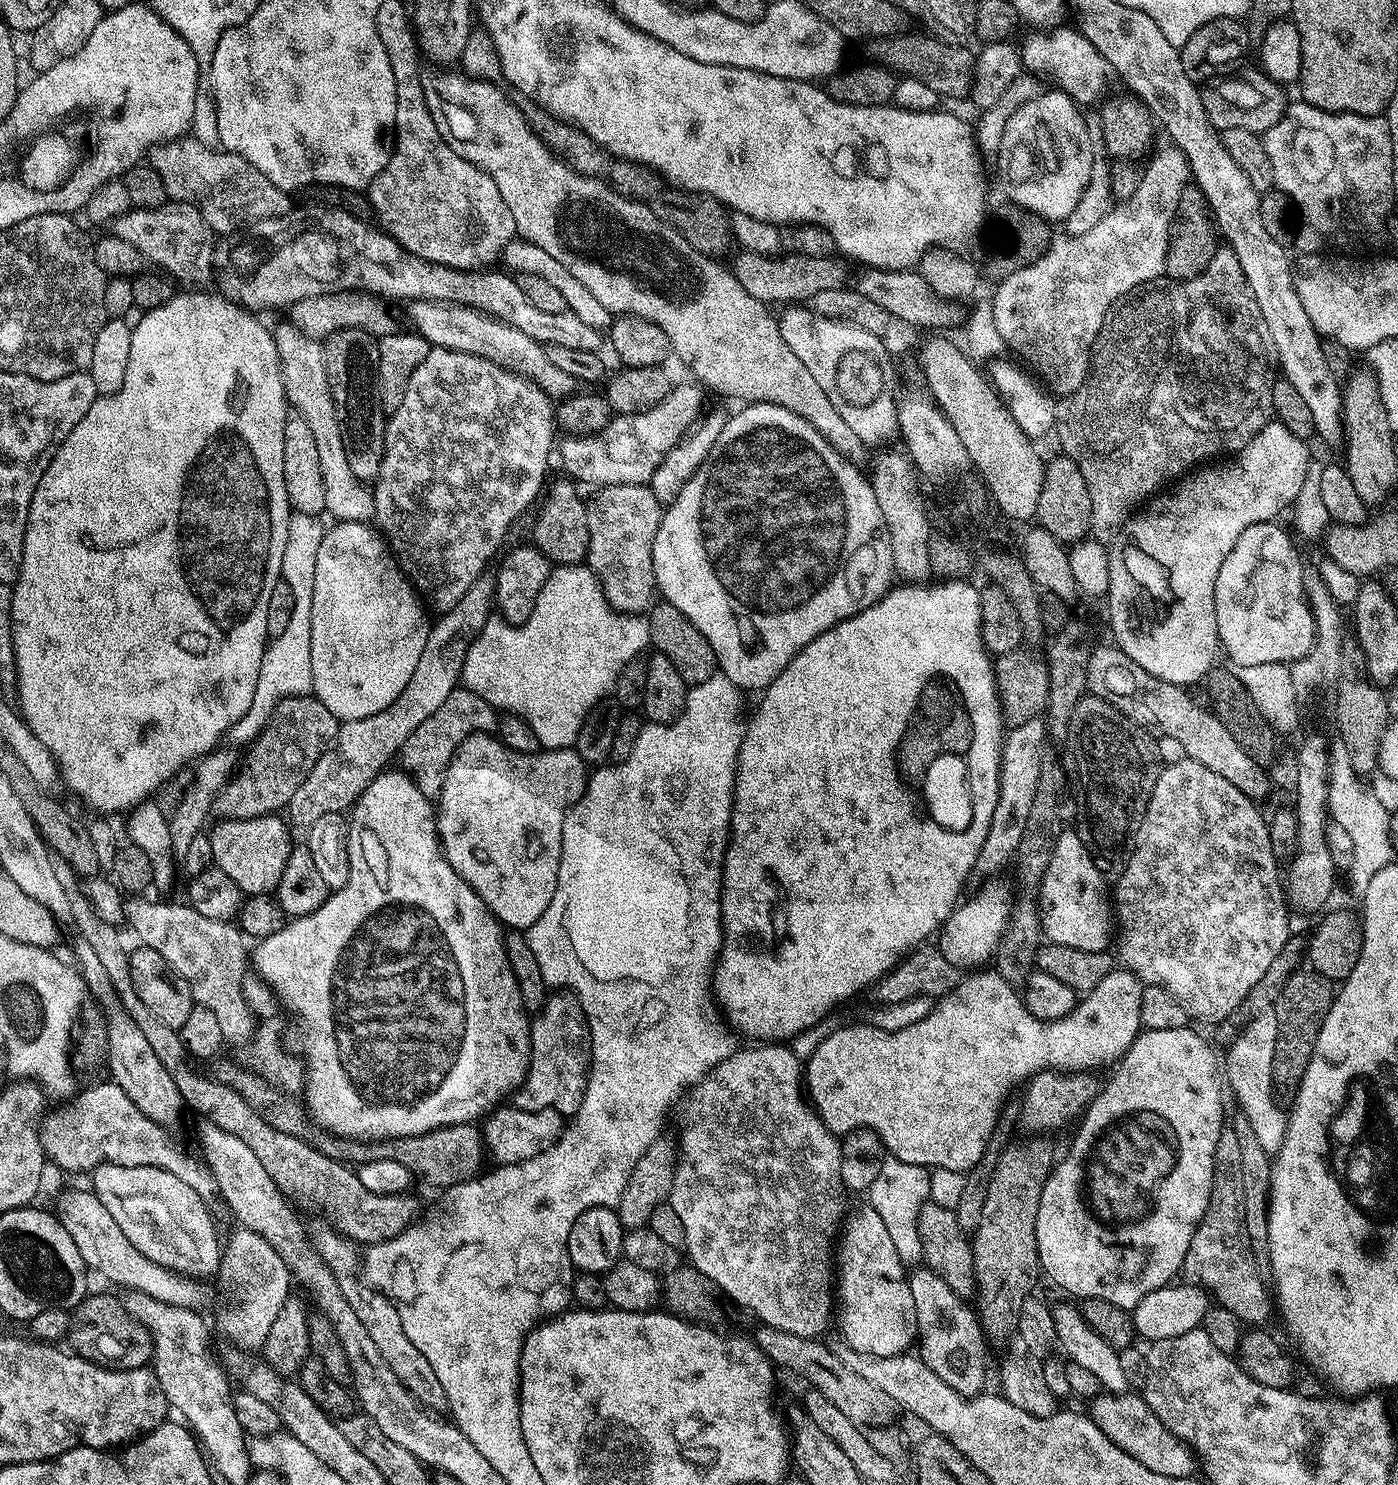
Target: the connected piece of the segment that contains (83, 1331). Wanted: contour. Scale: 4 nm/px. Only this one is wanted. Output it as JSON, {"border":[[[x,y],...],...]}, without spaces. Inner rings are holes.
{"border":[[[89,1294],[82,1303],[71,1309],[72,1321],[68,1327],[67,1343],[72,1343],[71,1351],[89,1360],[92,1364],[100,1364],[104,1368],[134,1370],[143,1368],[152,1359],[152,1339],[142,1326],[124,1308],[119,1299],[112,1296],[95,1296]]]}

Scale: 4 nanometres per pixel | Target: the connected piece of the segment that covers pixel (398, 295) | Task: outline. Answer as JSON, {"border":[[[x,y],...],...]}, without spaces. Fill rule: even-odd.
{"border":[[[320,206],[316,212],[317,221],[321,225],[328,220],[336,220],[338,224],[322,226],[322,228],[336,228],[336,236],[346,236],[344,238],[344,250],[348,246],[348,252],[344,252],[346,260],[356,260],[356,252],[350,258],[350,246],[356,250],[356,240],[360,248],[360,262],[362,262],[362,272],[358,276],[346,278],[346,290],[358,292],[370,292],[373,296],[379,296],[385,301],[408,300],[415,302],[418,300],[431,300],[433,304],[461,304],[467,308],[477,308],[479,312],[484,312],[487,316],[493,316],[495,320],[506,322],[522,334],[534,338],[545,346],[570,346],[572,350],[590,350],[600,352],[600,340],[602,344],[601,329],[588,325],[578,318],[578,314],[573,312],[563,312],[562,314],[549,314],[538,310],[538,306],[530,303],[530,298],[522,294],[522,286],[507,271],[492,272],[496,270],[469,270],[466,268],[451,268],[445,264],[435,264],[426,258],[418,258],[418,254],[408,252],[403,246],[387,232],[381,230],[378,238],[370,234],[360,226],[360,220],[354,222],[354,218],[348,218],[348,212],[343,207],[330,206],[330,214],[326,214],[326,207]],[[338,228],[346,228],[346,232],[338,232]],[[354,242],[354,244],[350,244]]]}

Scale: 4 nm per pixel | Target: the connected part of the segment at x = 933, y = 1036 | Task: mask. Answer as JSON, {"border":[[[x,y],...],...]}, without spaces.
{"border":[[[976,970],[965,975],[954,990],[950,990],[933,1003],[932,1009],[921,1021],[914,1022],[905,1029],[887,1032],[884,1029],[876,1028],[871,1022],[865,1022],[865,1024],[848,1024],[845,1028],[836,1028],[832,1033],[828,1032],[823,1037],[818,1048],[814,1050],[813,1056],[806,1060],[806,1090],[816,1112],[819,1113],[831,1132],[843,1134],[852,1132],[855,1128],[872,1128],[882,1138],[885,1149],[897,1160],[922,1164],[929,1170],[945,1168],[967,1174],[978,1162],[978,1158],[981,1158],[983,1150],[986,1149],[986,1142],[989,1141],[991,1132],[995,1130],[996,1119],[999,1118],[1005,1101],[1013,1095],[1012,1088],[1018,1087],[1020,1083],[1023,1085],[1025,1082],[1031,1081],[1032,1077],[1038,1075],[1039,1072],[1054,1071],[1065,1074],[1086,1072],[1092,1074],[1097,1071],[1095,1068],[1104,1068],[1107,1064],[1115,1065],[1124,1057],[1126,1050],[1130,1050],[1130,1046],[1142,1031],[1140,1027],[1142,983],[1132,972],[1113,970],[1110,974],[1106,974],[1106,978],[1102,978],[1102,982],[1098,982],[1098,986],[1094,986],[1094,990],[1083,993],[1082,998],[1077,999],[1074,1010],[1070,1010],[1070,1014],[1066,1014],[1066,1018],[1039,1020],[1034,1018],[1034,1014],[1030,1014],[1030,1010],[1026,1010],[1023,995],[1011,981],[1000,976],[995,970],[984,971],[986,970]]]}

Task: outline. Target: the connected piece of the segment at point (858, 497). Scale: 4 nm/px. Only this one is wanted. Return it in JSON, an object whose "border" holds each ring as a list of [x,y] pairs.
{"border":[[[749,403],[741,408],[744,408],[741,412],[725,419],[722,434],[718,434],[718,442],[714,442],[700,469],[682,486],[676,501],[663,509],[658,534],[654,538],[654,574],[659,595],[678,606],[678,610],[682,610],[682,614],[706,634],[706,642],[710,642],[714,650],[718,671],[741,690],[763,690],[782,674],[784,667],[804,647],[818,638],[818,634],[857,616],[888,595],[894,584],[894,565],[888,523],[882,518],[882,510],[878,510],[878,498],[874,498],[871,479],[863,476],[853,461],[838,454],[838,450],[834,450],[834,446],[830,446],[830,442],[806,422],[806,418],[798,418],[798,414],[773,404]]]}

